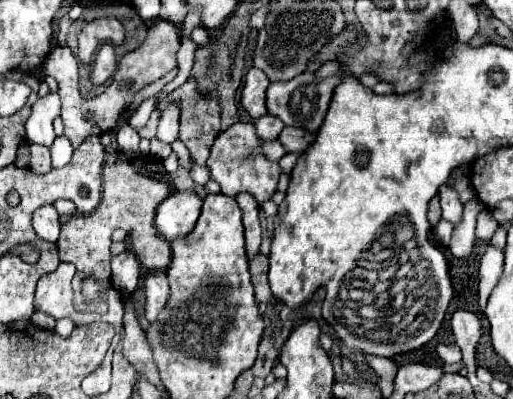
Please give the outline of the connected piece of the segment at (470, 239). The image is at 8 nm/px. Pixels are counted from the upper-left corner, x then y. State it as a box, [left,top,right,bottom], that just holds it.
[450,199,486,257]

